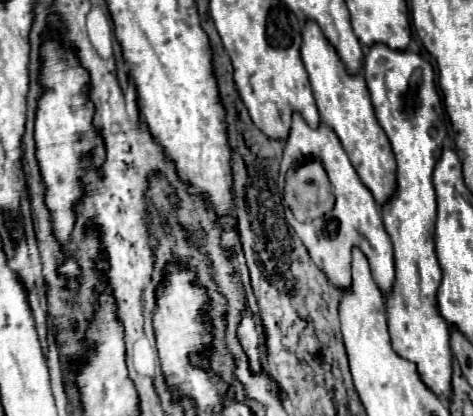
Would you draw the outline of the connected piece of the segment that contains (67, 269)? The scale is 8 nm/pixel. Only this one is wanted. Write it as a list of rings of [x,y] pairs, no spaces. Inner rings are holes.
[[[66,260],[66,262],[64,262],[64,266],[60,268],[60,272],[62,272],[66,278],[70,278],[70,286],[72,286],[72,288],[76,288],[76,286],[78,286],[78,284],[76,284],[78,266],[76,266],[76,262],[74,262],[74,260]]]

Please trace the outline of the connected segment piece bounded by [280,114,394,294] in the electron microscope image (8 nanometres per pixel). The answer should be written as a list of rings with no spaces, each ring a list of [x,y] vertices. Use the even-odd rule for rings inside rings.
[[[294,114],[292,130],[286,140],[284,158],[280,164],[280,176],[286,176],[286,166],[290,166],[290,160],[298,160],[302,156],[314,156],[324,164],[328,178],[334,186],[334,194],[336,194],[336,204],[332,208],[332,220],[316,218],[312,222],[298,222],[296,218],[288,218],[288,224],[300,236],[302,244],[308,248],[312,262],[326,274],[326,278],[332,286],[336,286],[340,290],[348,290],[352,284],[350,252],[354,246],[358,246],[370,262],[370,270],[372,270],[376,286],[384,294],[390,294],[390,286],[394,286],[394,256],[392,256],[390,238],[382,226],[382,214],[380,214],[370,190],[360,182],[338,136],[326,124],[320,124],[318,128],[310,128],[300,114]]]

